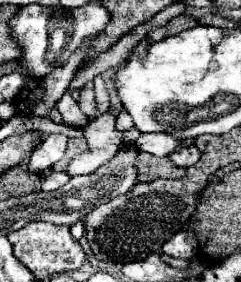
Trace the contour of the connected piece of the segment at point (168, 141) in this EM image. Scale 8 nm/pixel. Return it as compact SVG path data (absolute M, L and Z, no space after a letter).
M146 133L146 135L140 135L140 139L136 141L136 147L140 145L140 151L148 151L152 155L162 157L162 155L170 155L172 149L176 149L178 145L192 145L192 143L194 143L192 139L178 141L164 133Z

